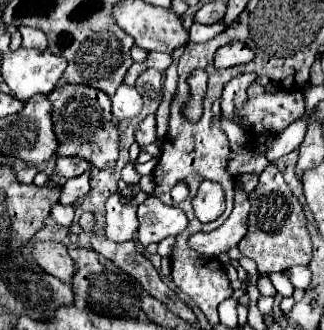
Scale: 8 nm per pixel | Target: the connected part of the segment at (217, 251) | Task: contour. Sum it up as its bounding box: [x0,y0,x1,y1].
[189,188,248,256]

